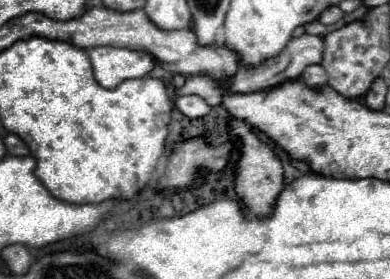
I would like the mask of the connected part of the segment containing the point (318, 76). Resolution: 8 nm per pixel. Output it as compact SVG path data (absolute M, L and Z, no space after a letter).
M308 65L302 71L300 79L310 87L322 87L322 85L326 85L326 71L322 69L322 65Z

